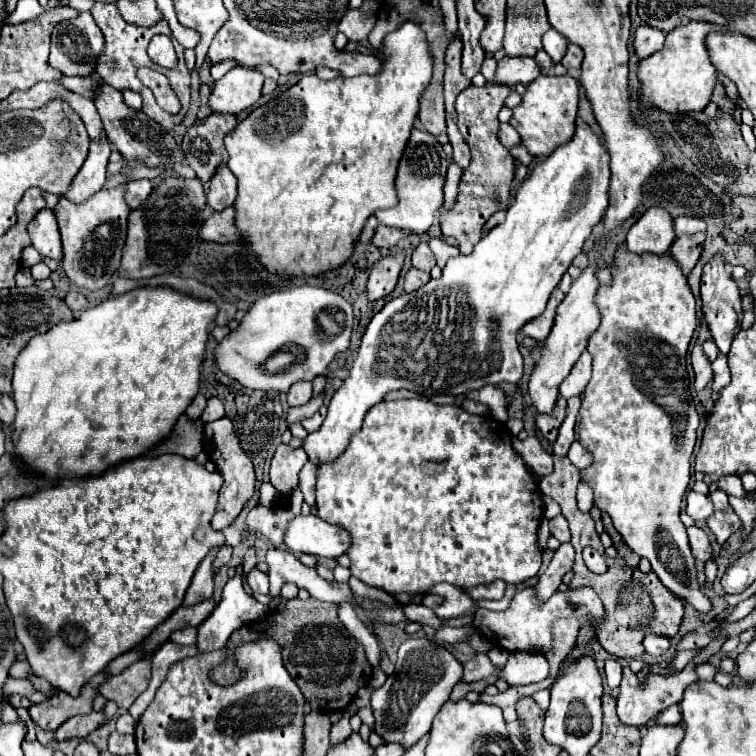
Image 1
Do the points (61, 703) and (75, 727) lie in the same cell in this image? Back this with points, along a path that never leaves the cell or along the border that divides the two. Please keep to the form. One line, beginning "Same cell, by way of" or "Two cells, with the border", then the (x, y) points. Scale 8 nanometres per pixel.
Two cells, with the border (53, 733), (64, 722), (67, 722), (70, 718), (73, 718), (74, 716), (90, 714), (90, 712), (93, 711)

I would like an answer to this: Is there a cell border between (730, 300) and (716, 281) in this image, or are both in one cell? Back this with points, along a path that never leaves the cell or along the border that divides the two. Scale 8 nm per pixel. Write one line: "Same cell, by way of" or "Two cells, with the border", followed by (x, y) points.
Same cell, by way of (720, 292)

